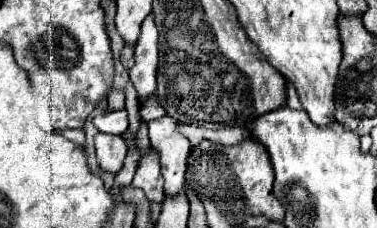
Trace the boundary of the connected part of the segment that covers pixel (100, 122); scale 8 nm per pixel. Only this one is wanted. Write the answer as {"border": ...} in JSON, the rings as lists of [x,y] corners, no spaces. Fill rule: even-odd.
{"border":[[[107,110],[93,118],[93,124],[99,132],[107,134],[123,134],[129,128],[127,110]]]}

